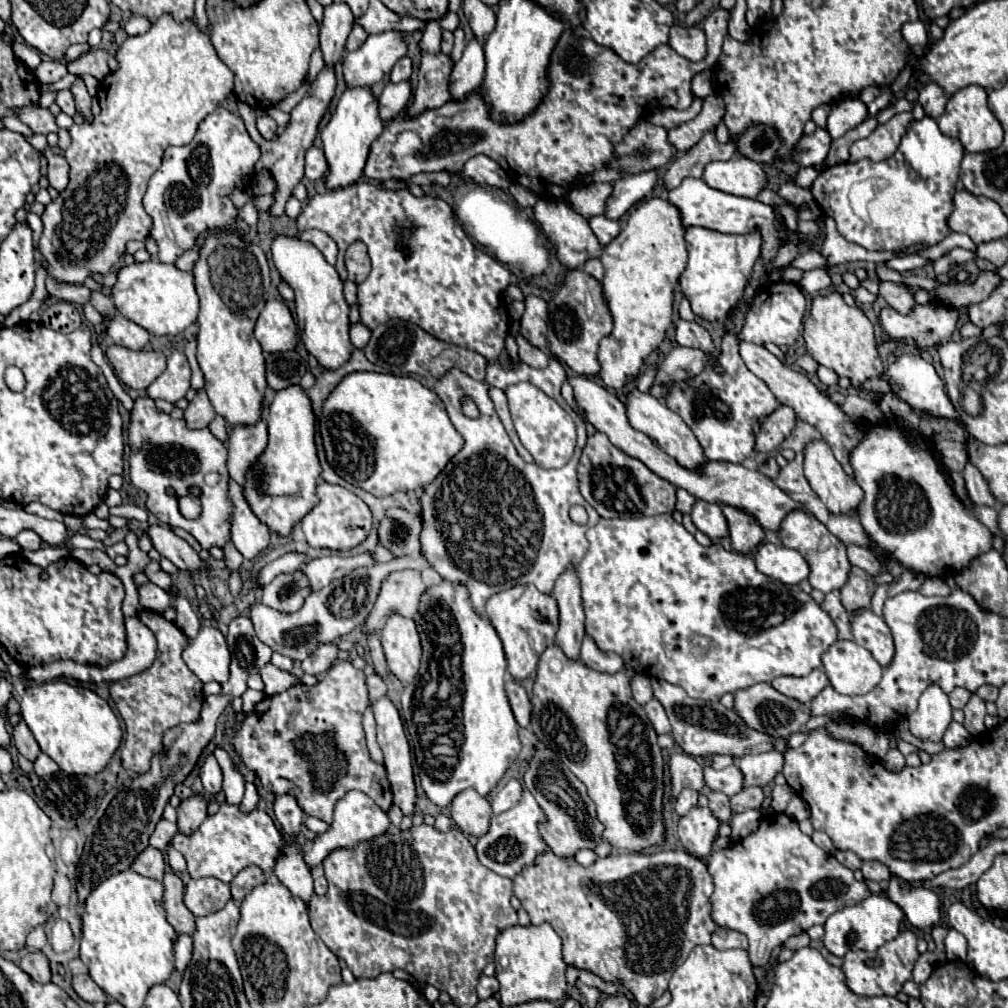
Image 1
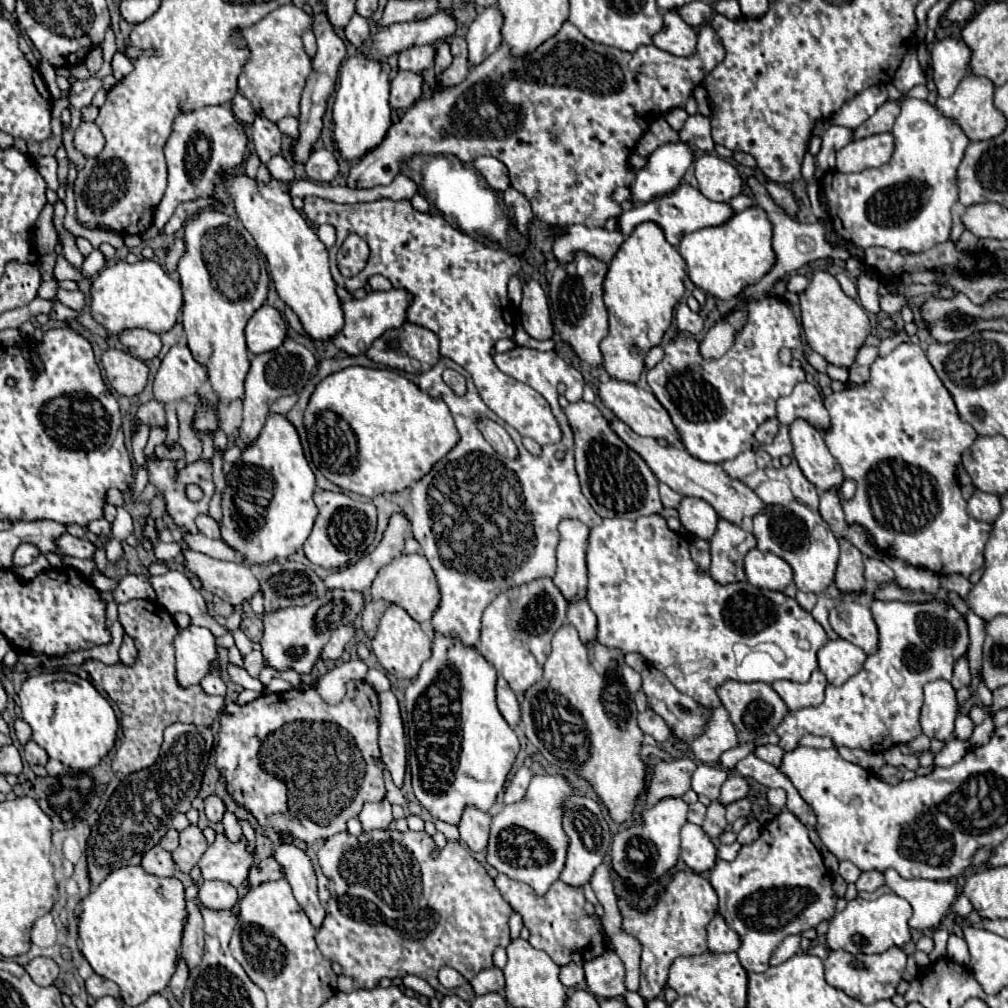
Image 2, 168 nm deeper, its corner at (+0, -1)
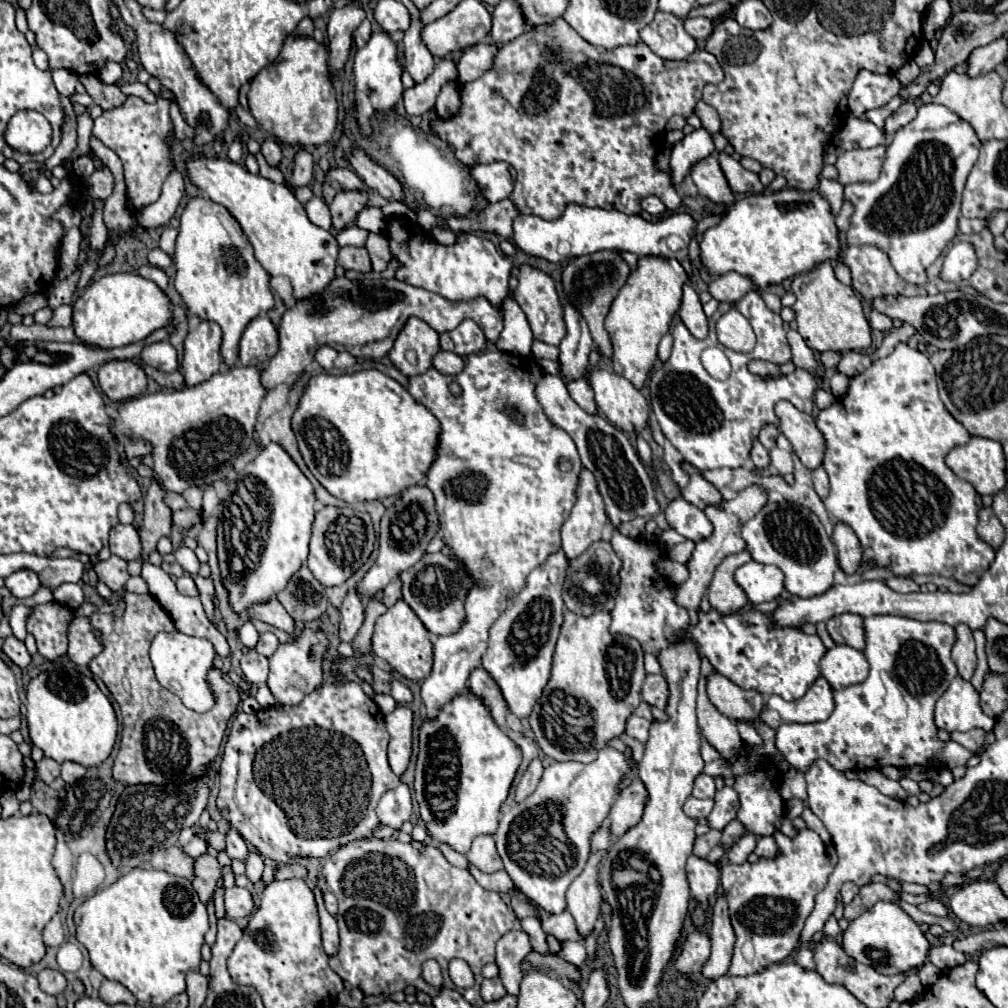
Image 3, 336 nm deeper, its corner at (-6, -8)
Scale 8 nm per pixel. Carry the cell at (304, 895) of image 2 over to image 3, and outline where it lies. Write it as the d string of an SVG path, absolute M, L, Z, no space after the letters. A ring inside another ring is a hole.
M314 888L316 894L316 904L318 904L318 912L320 912L320 926L322 926L322 946L324 952L328 956L334 956L340 948L340 940L338 940L338 924L334 920L334 916L330 916L324 908L324 900L322 900L322 892L318 888Z

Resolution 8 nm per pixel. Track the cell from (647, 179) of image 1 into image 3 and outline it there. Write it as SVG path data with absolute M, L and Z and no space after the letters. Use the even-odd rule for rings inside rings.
M696 128L692 134L686 134L684 140L680 140L672 148L672 182L678 184L684 180L684 176L690 172L690 168L710 156L714 152L712 134L706 128Z

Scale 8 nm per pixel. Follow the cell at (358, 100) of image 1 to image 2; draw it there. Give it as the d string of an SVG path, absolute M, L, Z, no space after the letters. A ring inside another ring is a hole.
M362 57L348 59L340 69L340 87L334 101L334 145L340 151L340 157L346 161L360 159L370 149L374 149L386 135L392 125L390 119L390 81L388 81L388 63L374 63Z

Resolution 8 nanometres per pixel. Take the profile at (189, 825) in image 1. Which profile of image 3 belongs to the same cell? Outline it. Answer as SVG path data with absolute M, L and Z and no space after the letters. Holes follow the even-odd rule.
M204 854L200 858L196 858L196 866L194 866L196 878L192 880L194 890L198 892L200 900L204 904L208 904L208 900L212 900L214 892L216 892L216 882L220 880L222 872L220 872L220 864L216 858L212 858L210 854Z

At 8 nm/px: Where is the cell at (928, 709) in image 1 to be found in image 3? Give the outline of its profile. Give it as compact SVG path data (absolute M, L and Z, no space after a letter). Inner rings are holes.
M956 676L936 702L936 726L948 732L966 732L972 728L990 732L994 720L982 712L976 688L962 676Z

